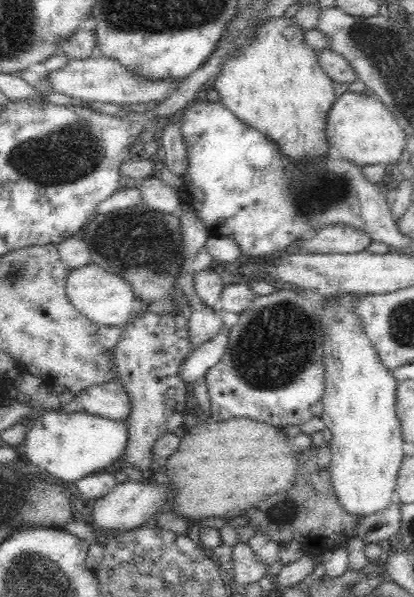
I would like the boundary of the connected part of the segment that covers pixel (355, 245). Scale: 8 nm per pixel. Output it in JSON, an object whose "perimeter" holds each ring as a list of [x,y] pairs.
{"perimeter":[[[331,225],[322,227],[314,235],[303,237],[301,251],[313,254],[359,253],[367,248],[372,238],[353,227]]]}

